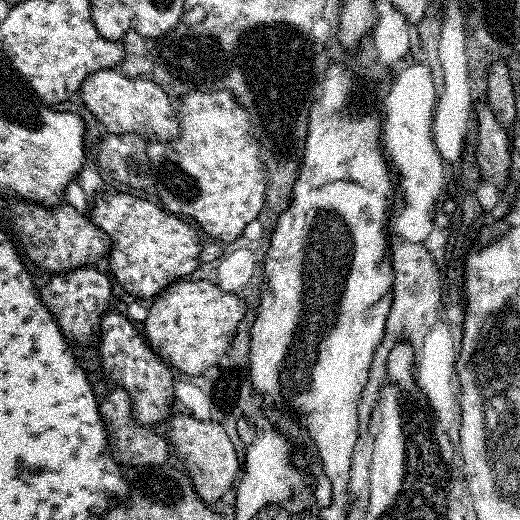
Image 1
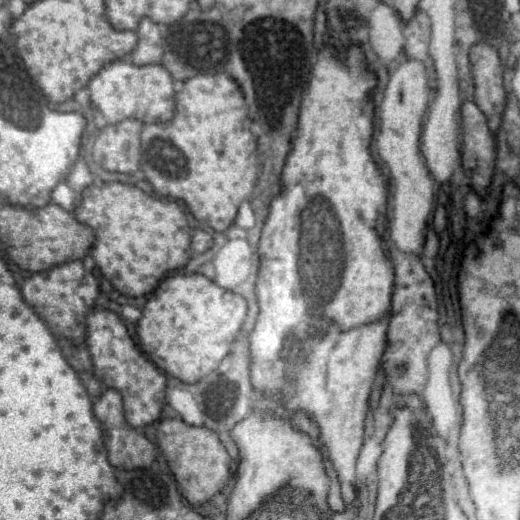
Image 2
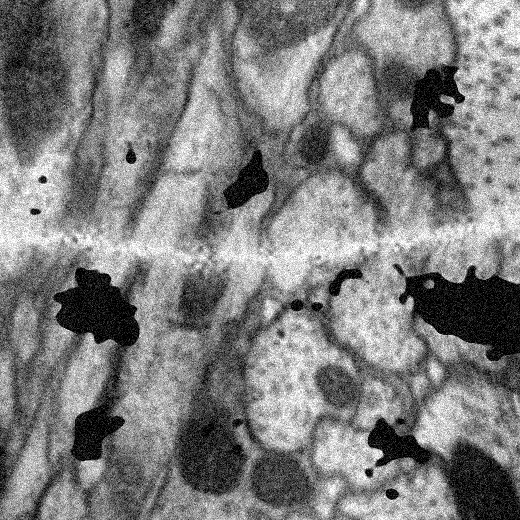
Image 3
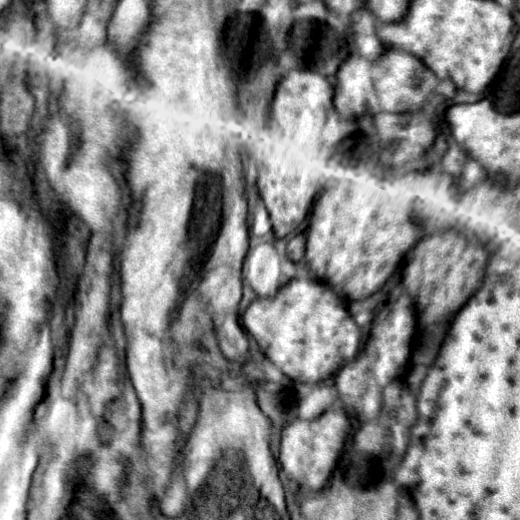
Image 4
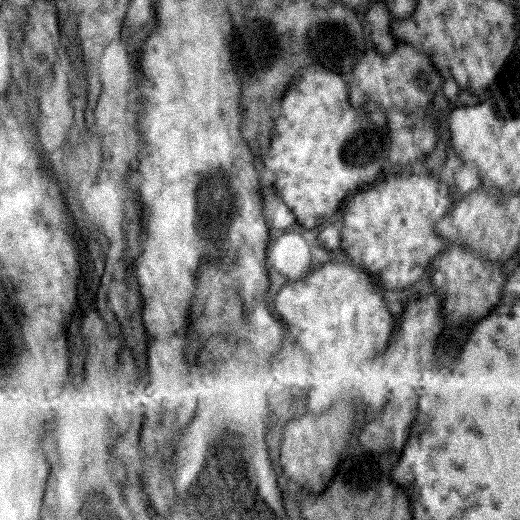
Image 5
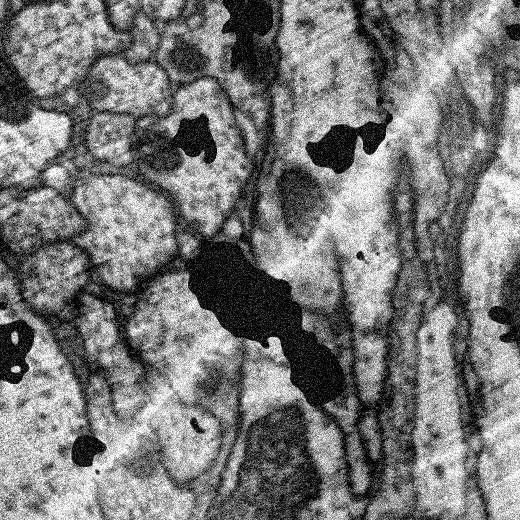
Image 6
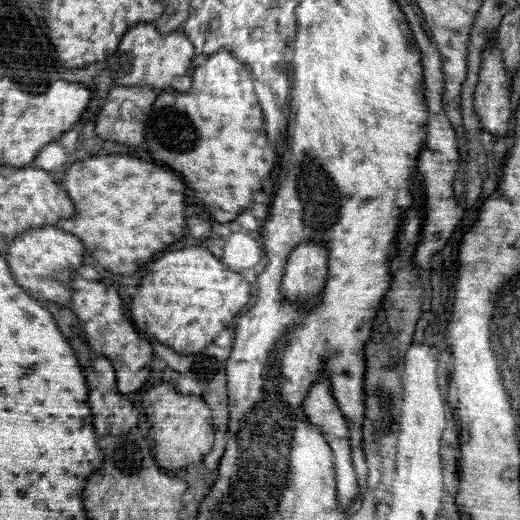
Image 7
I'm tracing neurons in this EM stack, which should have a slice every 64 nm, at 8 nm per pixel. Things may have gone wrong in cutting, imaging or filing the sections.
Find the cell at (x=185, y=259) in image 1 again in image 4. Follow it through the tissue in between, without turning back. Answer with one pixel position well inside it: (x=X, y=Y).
(x=354, y=233)

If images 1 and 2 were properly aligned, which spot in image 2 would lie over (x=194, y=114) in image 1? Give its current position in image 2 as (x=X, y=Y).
(x=194, y=97)

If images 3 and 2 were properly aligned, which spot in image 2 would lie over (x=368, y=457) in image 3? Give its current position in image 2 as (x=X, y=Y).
(x=118, y=89)

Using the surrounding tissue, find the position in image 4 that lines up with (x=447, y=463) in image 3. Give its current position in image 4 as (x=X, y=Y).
(x=484, y=99)

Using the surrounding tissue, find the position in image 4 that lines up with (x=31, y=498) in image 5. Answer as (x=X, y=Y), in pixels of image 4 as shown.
(x=17, y=490)

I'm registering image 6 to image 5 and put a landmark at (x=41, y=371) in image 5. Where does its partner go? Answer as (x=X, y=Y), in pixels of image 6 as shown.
(x=496, y=359)

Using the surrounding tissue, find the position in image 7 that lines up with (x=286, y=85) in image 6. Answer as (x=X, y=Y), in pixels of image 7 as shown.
(x=310, y=58)

